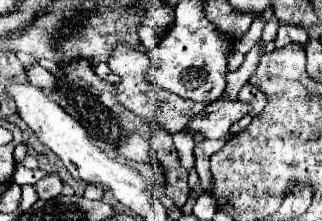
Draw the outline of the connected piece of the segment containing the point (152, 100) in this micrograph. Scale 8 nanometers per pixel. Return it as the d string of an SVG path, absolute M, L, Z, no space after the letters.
M117 42L115 48L111 48L111 56L109 56L109 68L121 76L121 82L117 84L119 88L119 100L123 100L123 106L131 112L137 112L139 116L143 116L145 120L149 120L151 124L161 124L167 132L177 132L183 130L205 106L203 104L195 104L187 98L179 98L167 90L159 90L159 86L149 82L149 66L151 60L145 52L135 50L131 44L127 42Z

